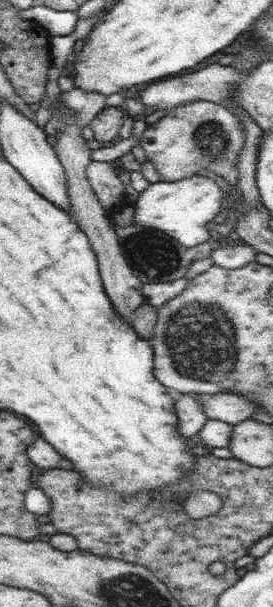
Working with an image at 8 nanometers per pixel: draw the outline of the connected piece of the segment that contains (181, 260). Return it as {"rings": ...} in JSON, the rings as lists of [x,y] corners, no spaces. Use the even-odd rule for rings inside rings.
{"rings":[[[113,220],[113,228],[115,228],[115,234],[119,238],[119,246],[121,246],[127,264],[131,266],[131,270],[143,285],[171,282],[185,277],[191,263],[210,256],[214,247],[213,242],[208,240],[203,244],[193,246],[193,248],[187,248],[187,246],[179,244],[179,240],[175,240],[173,236],[168,236],[163,231],[157,231],[151,227],[141,227],[135,223],[119,225]]]}

